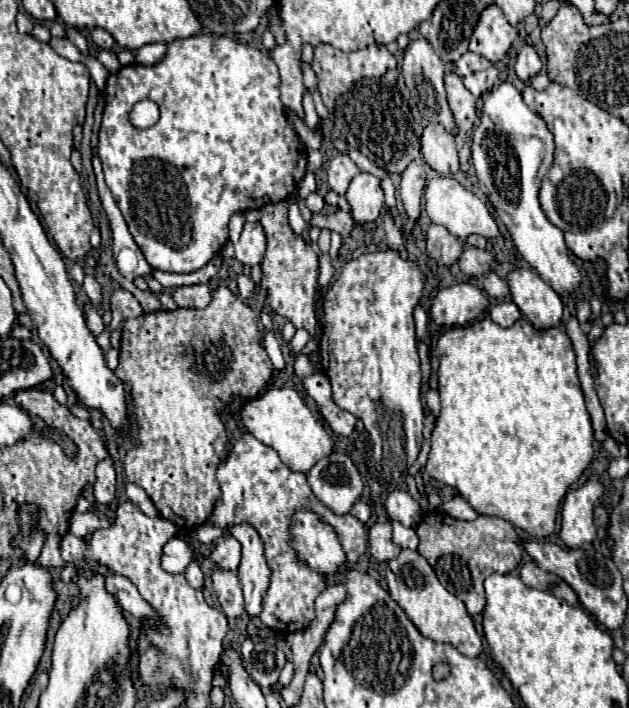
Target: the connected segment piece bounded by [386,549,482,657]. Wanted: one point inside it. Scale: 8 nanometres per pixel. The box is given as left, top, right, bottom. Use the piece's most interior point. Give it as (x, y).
(437, 614)

